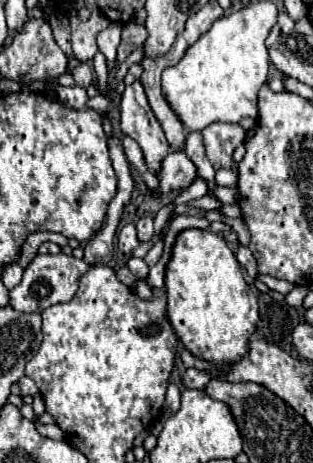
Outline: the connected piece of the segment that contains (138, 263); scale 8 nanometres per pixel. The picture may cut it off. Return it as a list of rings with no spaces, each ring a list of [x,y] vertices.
[[[131,256],[131,258],[127,260],[127,268],[129,268],[139,280],[147,278],[147,274],[149,274],[149,268],[147,268],[147,264],[145,264],[143,258],[135,258],[135,256]]]

